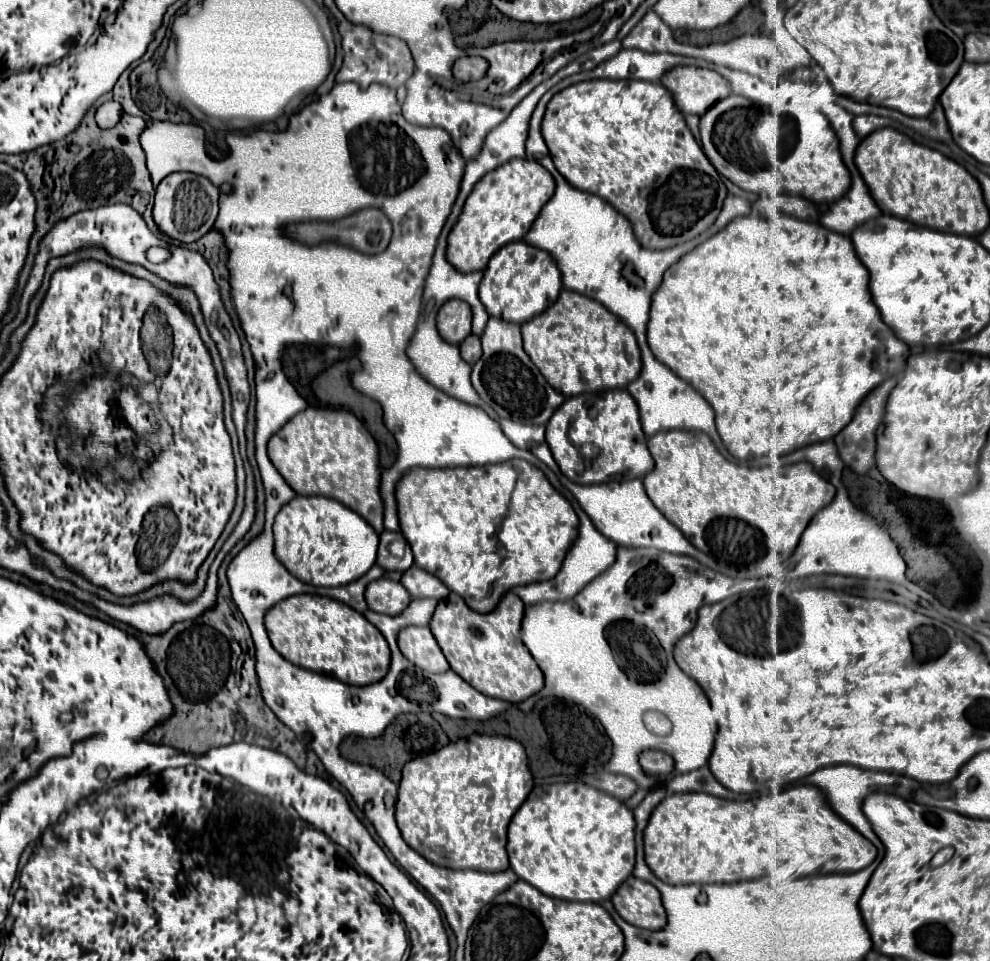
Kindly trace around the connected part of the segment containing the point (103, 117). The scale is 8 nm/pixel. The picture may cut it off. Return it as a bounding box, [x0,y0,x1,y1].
[96,101,122,129]

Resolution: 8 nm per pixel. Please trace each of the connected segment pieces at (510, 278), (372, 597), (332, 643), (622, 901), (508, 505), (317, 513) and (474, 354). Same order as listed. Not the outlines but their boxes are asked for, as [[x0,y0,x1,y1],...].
[[478,241,562,325],[366,579,410,615],[264,595,390,685],[612,877,666,929],[396,459,578,613],[274,495,378,587],[460,335,482,363]]

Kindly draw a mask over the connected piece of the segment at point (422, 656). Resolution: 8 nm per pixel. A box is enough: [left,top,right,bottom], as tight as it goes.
[398,627,450,673]

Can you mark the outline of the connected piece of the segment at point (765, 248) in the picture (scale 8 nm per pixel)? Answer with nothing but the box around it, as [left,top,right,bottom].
[646,215,910,459]

